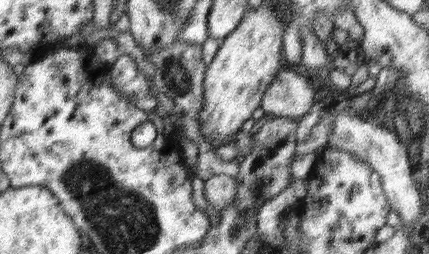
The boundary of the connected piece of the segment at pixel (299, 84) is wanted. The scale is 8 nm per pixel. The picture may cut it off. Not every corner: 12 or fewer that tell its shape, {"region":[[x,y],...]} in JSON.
{"region":[[278,70],[260,107],[266,115],[301,122],[315,104],[308,76]]}

